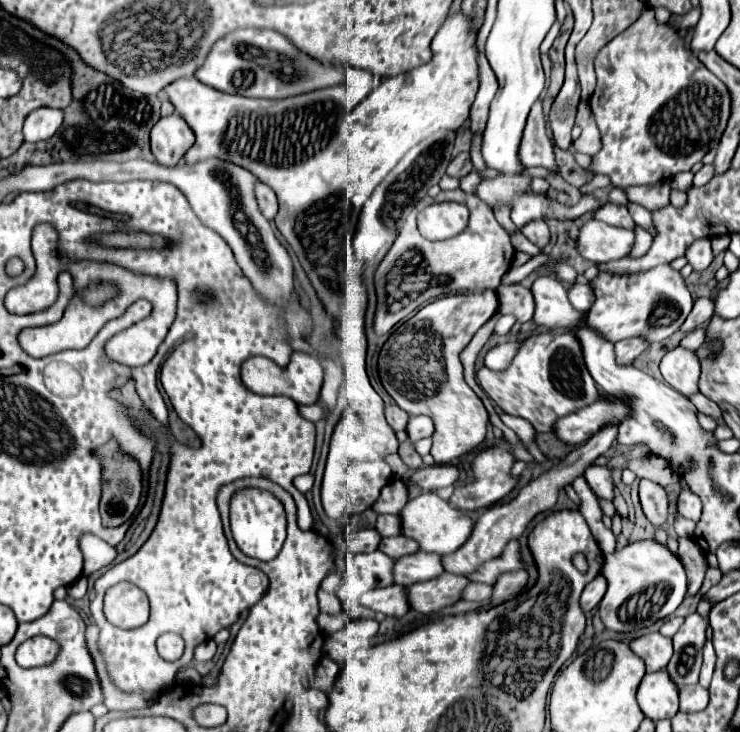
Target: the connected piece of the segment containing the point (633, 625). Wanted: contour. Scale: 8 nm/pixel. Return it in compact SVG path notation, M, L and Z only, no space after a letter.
M653 540L633 542L605 556L601 574L607 578L607 592L599 602L599 616L605 628L613 632L635 632L667 618L677 610L687 592L687 578L679 558Z

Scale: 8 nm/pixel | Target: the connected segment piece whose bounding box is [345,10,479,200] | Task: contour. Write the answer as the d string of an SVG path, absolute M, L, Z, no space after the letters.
M449 10L441 28L433 36L431 62L383 80L347 114L347 120L351 120L351 134L345 152L351 160L351 176L365 176L363 200L369 198L373 188L391 172L409 148L429 136L433 126L435 132L441 128L457 130L469 118L469 108L479 90L479 50L475 42L477 32L473 30L469 14L463 10Z

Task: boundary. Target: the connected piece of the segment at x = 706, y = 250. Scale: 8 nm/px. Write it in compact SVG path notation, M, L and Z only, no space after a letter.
M701 238L695 240L687 252L685 252L687 262L693 266L693 270L705 270L713 261L713 253L710 238Z

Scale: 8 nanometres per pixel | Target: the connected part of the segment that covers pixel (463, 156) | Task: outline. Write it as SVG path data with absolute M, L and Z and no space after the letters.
M461 152L461 154L453 160L453 164L449 164L447 174L455 176L455 178L461 178L461 176L465 176L465 174L471 172L471 170L473 170L473 164L471 164L471 160L469 160L469 154L467 154L467 152Z

